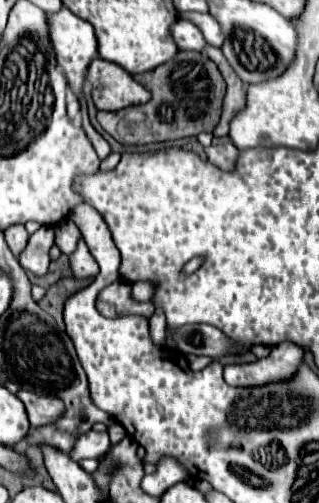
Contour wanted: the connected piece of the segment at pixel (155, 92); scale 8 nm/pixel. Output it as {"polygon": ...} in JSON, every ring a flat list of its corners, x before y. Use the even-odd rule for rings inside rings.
{"polygon":[[179,50,165,64,159,64,155,70,135,74,133,78,151,92,149,102,117,112,97,112,99,124,117,142,129,146,179,140,187,136,197,136,201,132,213,132,213,128,217,126,225,96,225,82,213,60,209,60,205,54]]}

